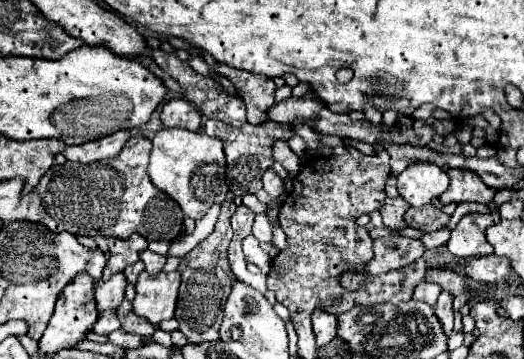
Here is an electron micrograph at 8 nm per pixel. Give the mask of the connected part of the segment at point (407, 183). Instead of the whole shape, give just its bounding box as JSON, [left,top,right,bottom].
[398,163,448,207]

